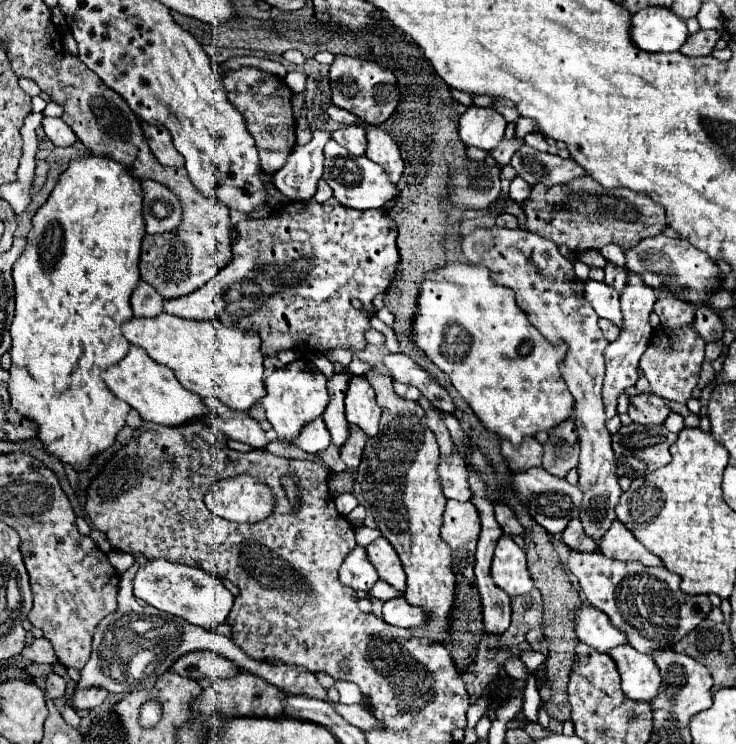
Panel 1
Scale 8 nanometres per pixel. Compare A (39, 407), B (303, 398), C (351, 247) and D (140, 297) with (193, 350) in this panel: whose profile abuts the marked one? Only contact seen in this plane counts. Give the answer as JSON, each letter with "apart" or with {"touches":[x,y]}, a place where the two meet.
{"A":{"touches":[122,331]},"B":{"touches":[265,390]},"C":{"touches":[222,324]},"D":{"touches":[148,316]}}

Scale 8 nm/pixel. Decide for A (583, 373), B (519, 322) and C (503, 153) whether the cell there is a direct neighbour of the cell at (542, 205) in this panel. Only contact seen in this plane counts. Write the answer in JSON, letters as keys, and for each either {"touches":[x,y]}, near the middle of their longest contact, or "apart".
{"A":{"touches":[542,236]},"B":"apart","C":"apart"}

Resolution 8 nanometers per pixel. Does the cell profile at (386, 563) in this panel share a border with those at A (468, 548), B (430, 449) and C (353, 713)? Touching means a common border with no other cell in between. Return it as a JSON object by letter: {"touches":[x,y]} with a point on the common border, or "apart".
{"A":"apart","B":{"touches":[399,560]},"C":"apart"}

